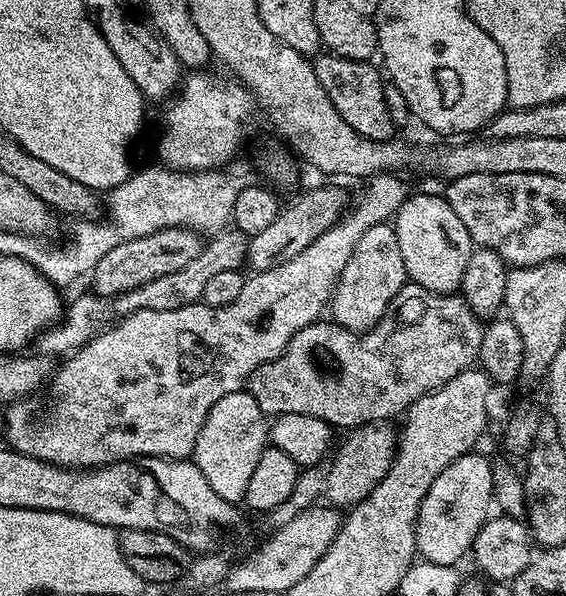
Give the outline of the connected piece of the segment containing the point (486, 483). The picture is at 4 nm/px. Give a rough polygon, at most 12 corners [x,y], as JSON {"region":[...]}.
{"region":[[469,452],[435,478],[417,553],[453,567],[492,508],[491,459]]}

